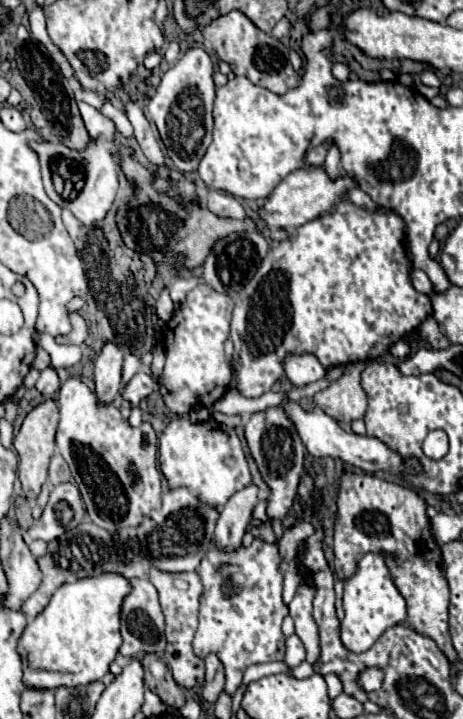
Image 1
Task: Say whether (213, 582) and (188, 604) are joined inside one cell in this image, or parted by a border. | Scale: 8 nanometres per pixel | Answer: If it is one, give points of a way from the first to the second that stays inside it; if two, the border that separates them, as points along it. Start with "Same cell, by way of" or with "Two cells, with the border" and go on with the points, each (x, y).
Two cells, with the border (196, 571), (202, 579), (204, 591), (200, 598), (199, 624), (193, 639), (193, 649), (196, 656), (204, 659)

